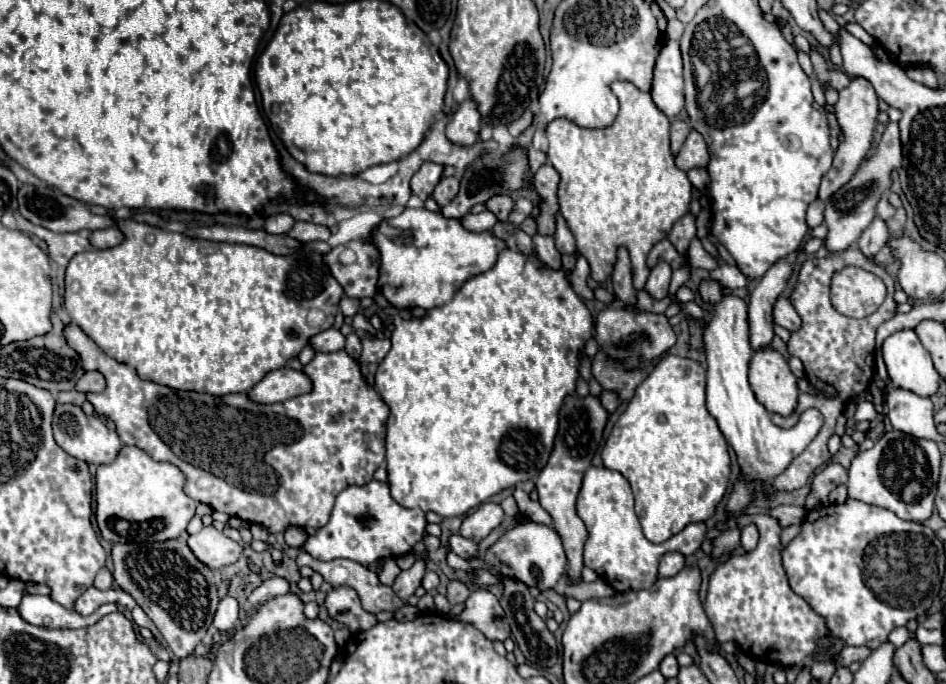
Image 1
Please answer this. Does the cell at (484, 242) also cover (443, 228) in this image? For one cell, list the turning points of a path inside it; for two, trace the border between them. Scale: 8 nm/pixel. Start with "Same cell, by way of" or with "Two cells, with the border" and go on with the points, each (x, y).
Same cell, by way of (461, 243)

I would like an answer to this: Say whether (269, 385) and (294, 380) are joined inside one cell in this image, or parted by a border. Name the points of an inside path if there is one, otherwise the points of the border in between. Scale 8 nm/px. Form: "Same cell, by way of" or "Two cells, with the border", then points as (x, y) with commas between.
Same cell, by way of (269, 382)

